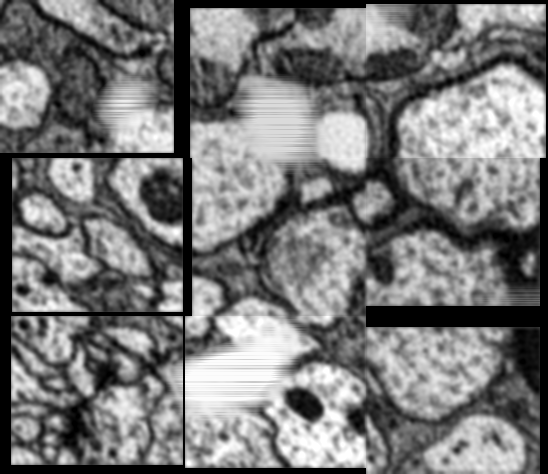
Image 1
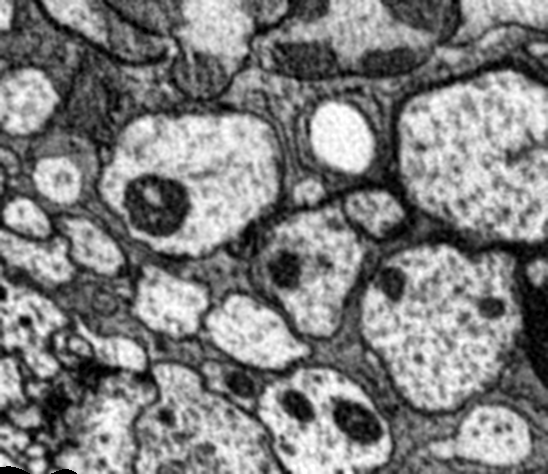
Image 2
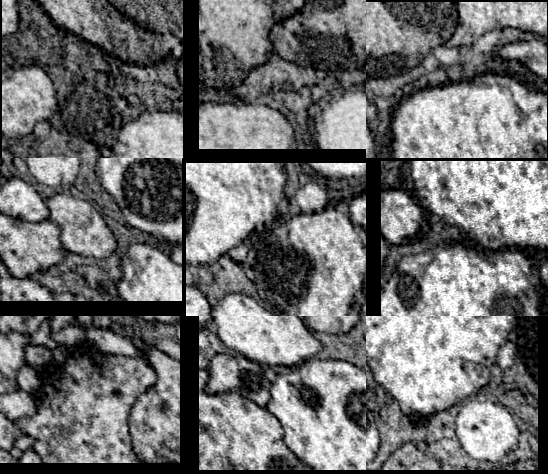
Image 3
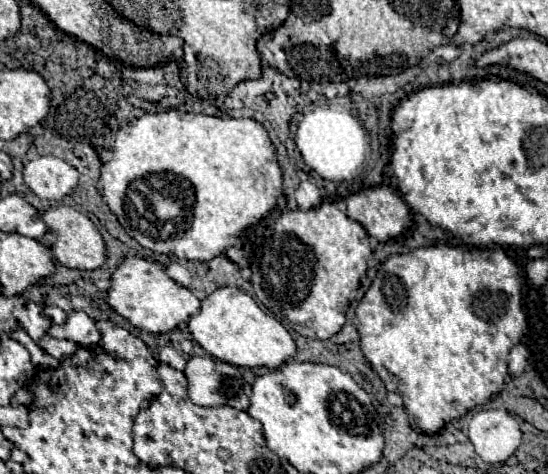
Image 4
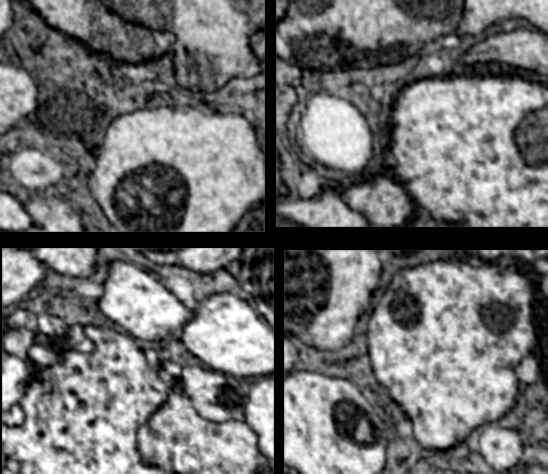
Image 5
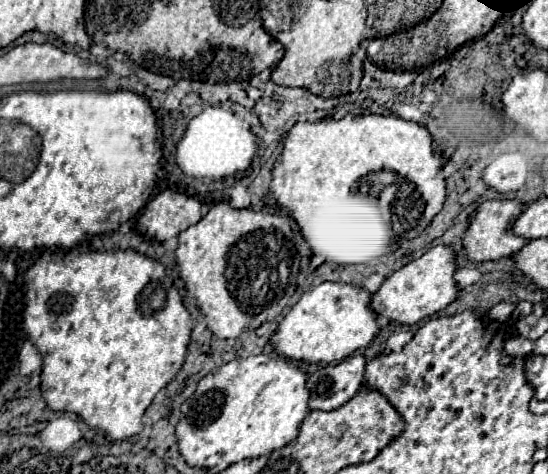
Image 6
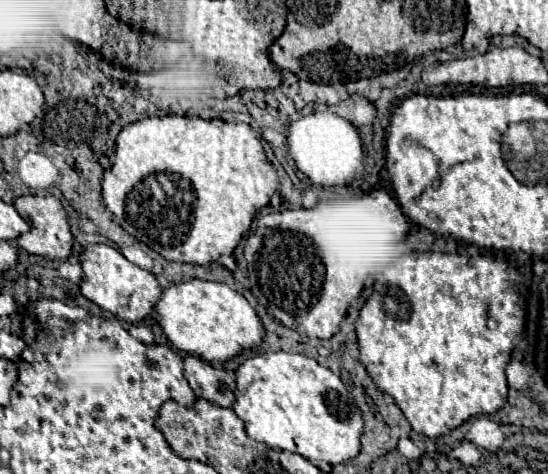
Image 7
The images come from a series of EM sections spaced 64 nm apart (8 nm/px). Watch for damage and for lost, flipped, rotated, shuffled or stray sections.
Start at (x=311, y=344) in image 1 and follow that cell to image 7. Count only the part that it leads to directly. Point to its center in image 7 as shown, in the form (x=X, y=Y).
(x=206, y=317)

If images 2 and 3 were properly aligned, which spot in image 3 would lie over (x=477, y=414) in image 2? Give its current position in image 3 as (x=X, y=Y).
(x=466, y=410)

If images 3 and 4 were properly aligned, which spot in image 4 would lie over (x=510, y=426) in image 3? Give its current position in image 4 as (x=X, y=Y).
(x=521, y=430)

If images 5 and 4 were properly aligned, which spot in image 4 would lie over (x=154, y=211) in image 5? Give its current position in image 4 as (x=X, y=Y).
(x=164, y=217)

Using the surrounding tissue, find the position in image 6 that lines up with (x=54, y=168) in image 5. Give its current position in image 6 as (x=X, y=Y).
(x=483, y=174)

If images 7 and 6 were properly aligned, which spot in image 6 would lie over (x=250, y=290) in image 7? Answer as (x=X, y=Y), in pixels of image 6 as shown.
(x=297, y=290)

